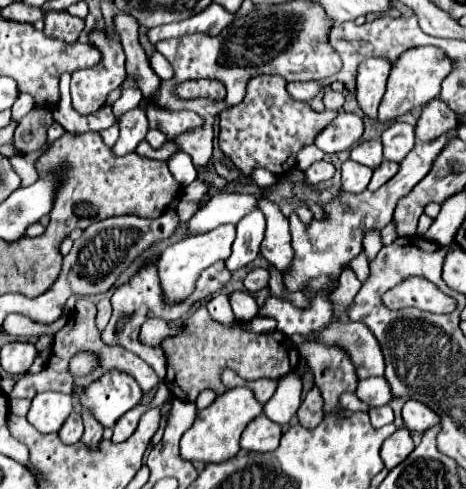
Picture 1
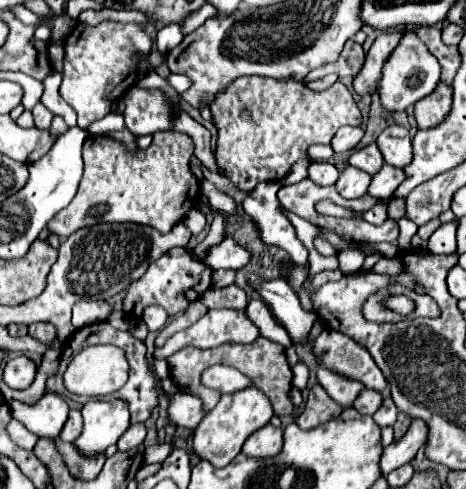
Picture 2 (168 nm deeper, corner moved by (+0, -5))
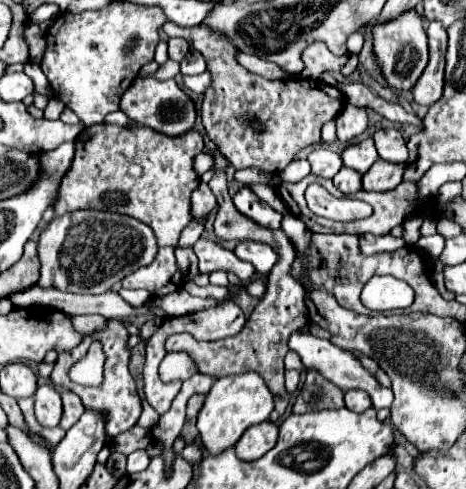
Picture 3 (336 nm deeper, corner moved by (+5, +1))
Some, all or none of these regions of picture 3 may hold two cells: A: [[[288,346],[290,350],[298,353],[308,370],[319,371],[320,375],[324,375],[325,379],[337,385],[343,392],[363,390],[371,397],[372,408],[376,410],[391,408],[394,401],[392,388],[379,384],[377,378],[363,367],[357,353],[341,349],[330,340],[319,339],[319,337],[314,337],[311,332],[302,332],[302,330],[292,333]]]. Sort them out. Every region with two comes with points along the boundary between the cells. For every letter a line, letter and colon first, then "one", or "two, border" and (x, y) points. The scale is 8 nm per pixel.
A: one

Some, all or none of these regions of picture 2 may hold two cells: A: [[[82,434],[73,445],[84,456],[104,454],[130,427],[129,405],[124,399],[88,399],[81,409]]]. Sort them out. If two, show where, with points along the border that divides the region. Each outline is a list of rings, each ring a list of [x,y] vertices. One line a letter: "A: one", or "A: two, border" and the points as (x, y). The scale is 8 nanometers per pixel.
A: one

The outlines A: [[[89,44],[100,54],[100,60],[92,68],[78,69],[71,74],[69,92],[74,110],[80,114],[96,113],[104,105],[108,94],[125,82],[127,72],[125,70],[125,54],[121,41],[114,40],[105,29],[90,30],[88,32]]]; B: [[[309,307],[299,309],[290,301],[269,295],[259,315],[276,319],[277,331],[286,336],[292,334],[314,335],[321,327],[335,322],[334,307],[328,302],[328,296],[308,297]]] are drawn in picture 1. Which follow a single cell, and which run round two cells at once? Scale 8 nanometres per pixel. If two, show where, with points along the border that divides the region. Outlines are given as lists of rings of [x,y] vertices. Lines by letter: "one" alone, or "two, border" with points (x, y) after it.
A: one
B: one

